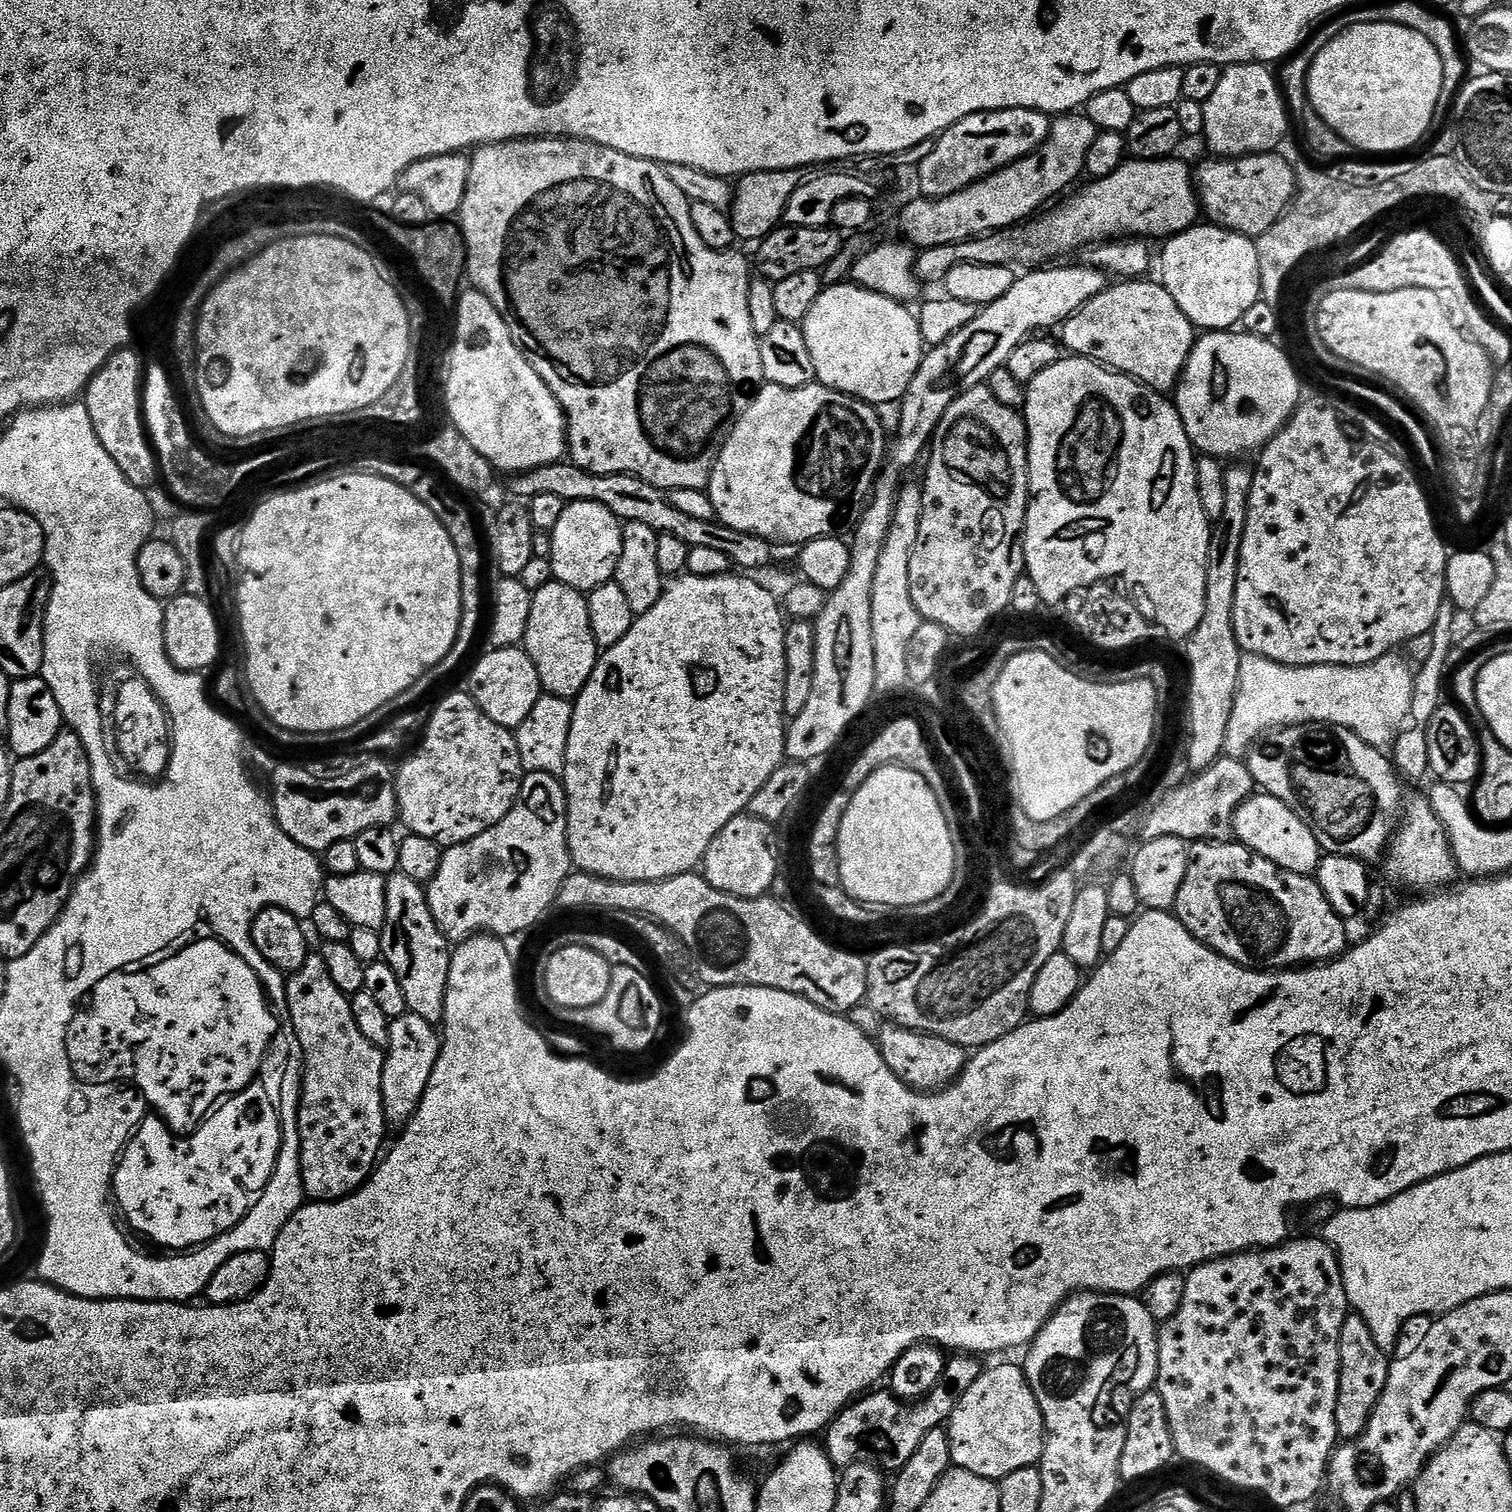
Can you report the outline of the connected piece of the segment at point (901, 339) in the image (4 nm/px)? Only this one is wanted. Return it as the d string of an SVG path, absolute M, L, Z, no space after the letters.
M855 282L827 285L802 321L816 380L830 390L873 406L895 405L903 400L926 351L917 313L908 308L907 303L866 290Z

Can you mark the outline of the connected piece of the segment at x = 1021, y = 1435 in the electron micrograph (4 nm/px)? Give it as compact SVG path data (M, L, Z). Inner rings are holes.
M1019 1363L985 1367L978 1382L974 1382L974 1386L962 1394L962 1402L954 1406L946 1431L953 1465L993 1482L1006 1478L1006 1474L1014 1474L1014 1470L1037 1467L1044 1453L1046 1433L1042 1410Z

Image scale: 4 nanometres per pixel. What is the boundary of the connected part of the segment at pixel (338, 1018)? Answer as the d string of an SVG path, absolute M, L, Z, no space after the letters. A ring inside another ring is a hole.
M309 954L306 962L296 972L291 973L286 980L286 991L288 994L288 1015L294 1026L294 1036L300 1043L300 1055L302 1057L302 1083L300 1085L300 1113L298 1114L298 1126L300 1127L300 1169L302 1170L302 1182L304 1183L304 1194L309 1201L319 1202L322 1200L343 1200L344 1197L352 1195L367 1182L372 1175L378 1161L382 1156L384 1144L384 1103L382 1102L382 1070L384 1069L384 1052L374 1042L370 1042L358 1030L354 1022L354 1010L350 997L334 982L330 982L330 974L326 974L326 962L318 954Z

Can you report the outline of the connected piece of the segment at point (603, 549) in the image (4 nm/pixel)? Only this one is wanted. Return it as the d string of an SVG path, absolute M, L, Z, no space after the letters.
M574 500L565 503L562 518L558 526L554 526L552 533L552 575L559 583L577 588L579 592L590 593L598 586L609 583L615 577L618 558L622 554L622 521L606 506L598 502L582 502Z

